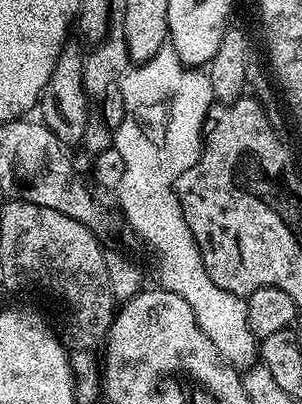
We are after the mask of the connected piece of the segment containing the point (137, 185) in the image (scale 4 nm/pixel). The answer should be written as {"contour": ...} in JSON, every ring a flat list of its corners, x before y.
{"contour":[[164,46,143,64,135,64,122,77,123,88,123,121,113,132,113,146,125,160,125,178,121,195,123,195,123,216,127,224,151,247,155,255,155,264,159,267,158,287,169,290,173,294,181,294,185,302,195,304,195,308,246,308,246,299,237,294,229,294,229,290,221,290,209,274,205,274,205,266,201,262,201,250,181,214,179,199,175,197,175,183,193,162,197,162,199,151,203,148,203,121,207,113,216,103,213,86,209,82,206,71,196,70,181,62,179,55]]}

